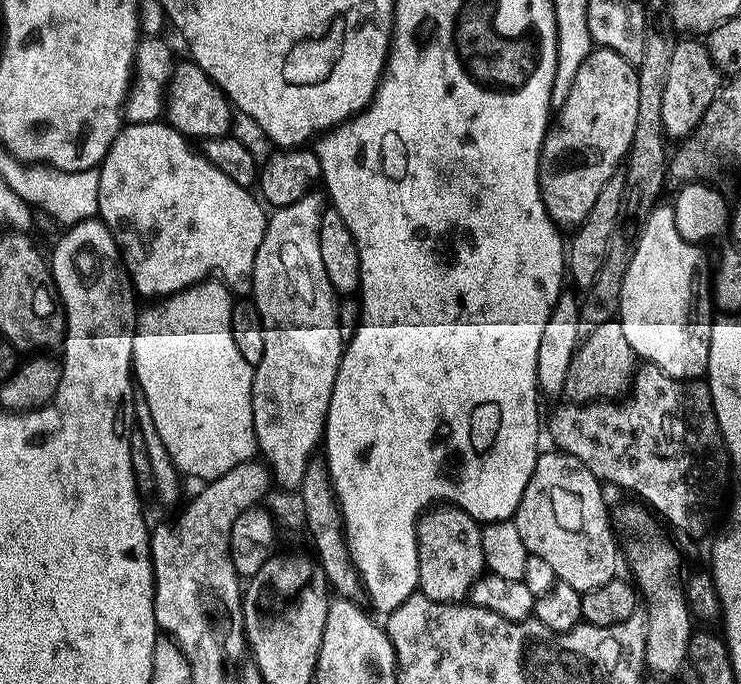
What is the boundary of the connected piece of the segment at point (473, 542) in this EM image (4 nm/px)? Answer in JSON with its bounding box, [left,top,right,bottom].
[416,506,485,604]

